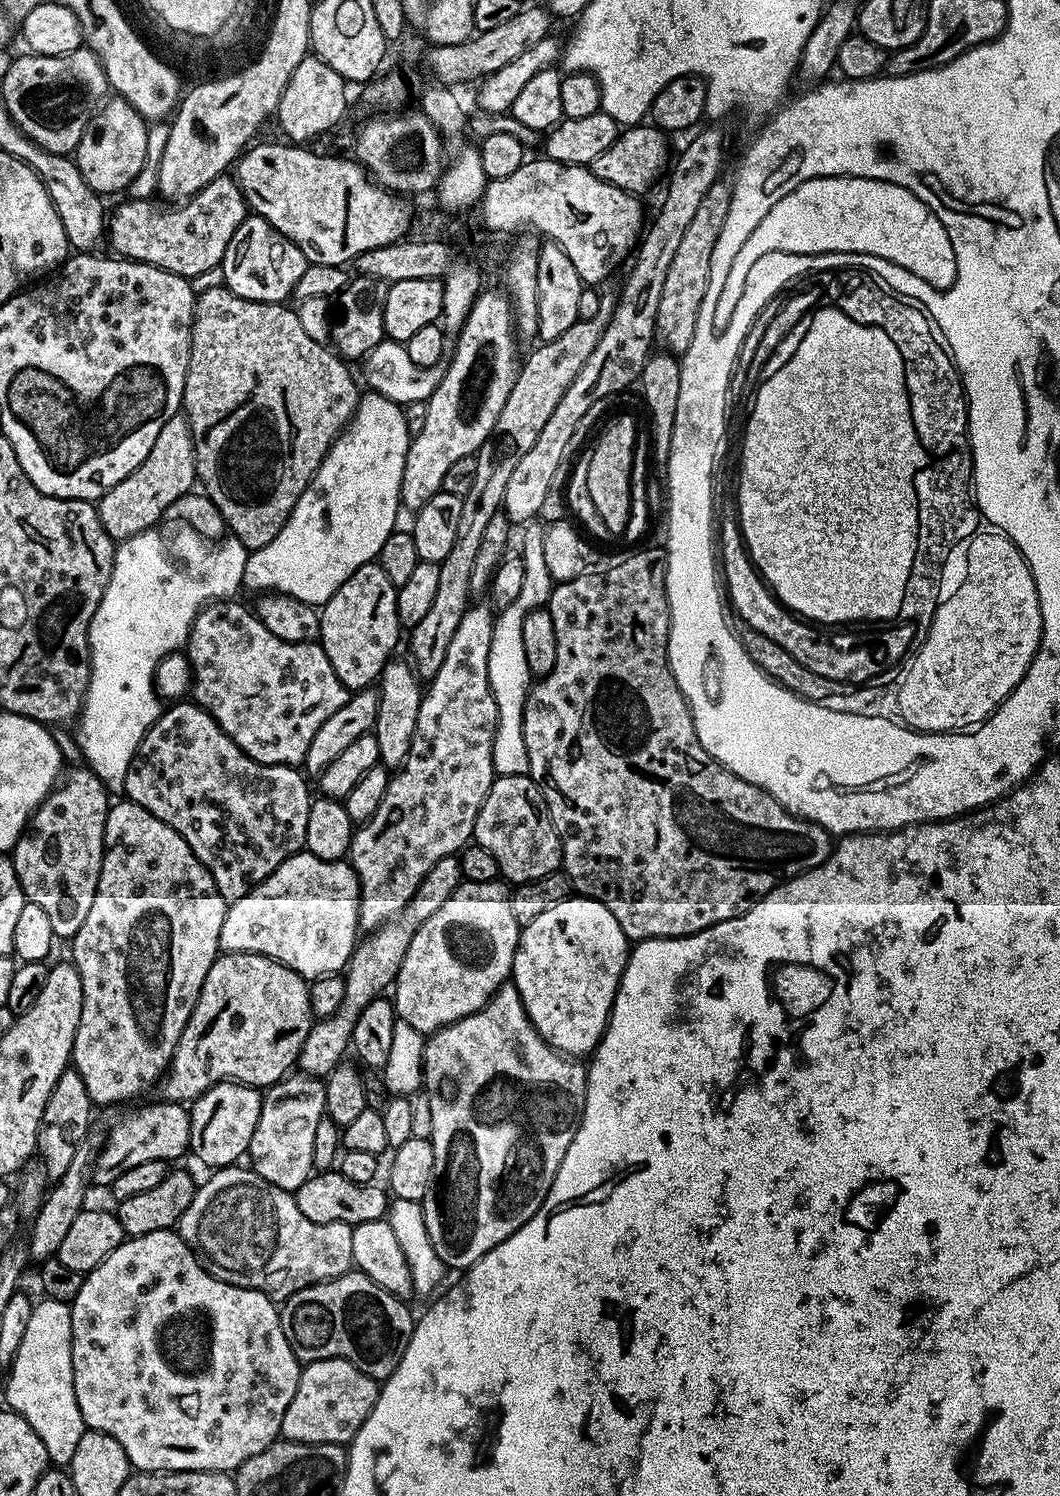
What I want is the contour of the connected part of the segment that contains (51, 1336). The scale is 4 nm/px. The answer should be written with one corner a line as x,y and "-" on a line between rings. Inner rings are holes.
47,1298
33,1303
30,1323
26,1326
26,1335
22,1337
22,1346
18,1346
18,1354
12,1367
7,1369
8,1381
4,1384
4,1396
8,1399
7,1407
16,1412
42,1438
42,1446
46,1446
49,1461
56,1466
71,1465
74,1449
78,1447
78,1438
84,1433
84,1419
78,1410
78,1398
74,1398
74,1370
72,1369
72,1309
65,1301

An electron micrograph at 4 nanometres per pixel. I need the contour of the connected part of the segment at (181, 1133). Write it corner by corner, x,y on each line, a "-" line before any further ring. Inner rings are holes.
159,1102
148,1104
129,1116
124,1116
103,1137
102,1147
96,1153
94,1180
104,1186
111,1186
130,1166
142,1166
142,1162
173,1162
183,1152
189,1151
190,1118
189,1109
180,1102

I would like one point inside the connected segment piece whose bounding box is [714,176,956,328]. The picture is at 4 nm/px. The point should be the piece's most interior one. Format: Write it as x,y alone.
862,216

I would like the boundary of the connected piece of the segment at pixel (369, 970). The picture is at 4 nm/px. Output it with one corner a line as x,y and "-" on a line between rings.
447,856
438,862
424,875
414,898
390,922
386,922
375,932
365,935
357,943
356,949
348,959
348,967
343,973
346,994
342,997
342,1006
332,1016
324,1020
316,1020
306,1034
306,1042
302,1042
302,1050
298,1061
301,1073
317,1078
327,1078
336,1065
345,1059
344,1051
349,1051
352,1042
352,1028
366,1009
367,1004
376,997
383,997
393,987
396,976
402,966
402,958
414,938
414,934
434,914
434,910
442,907
442,902
454,894
454,890
462,883
460,861
456,856

